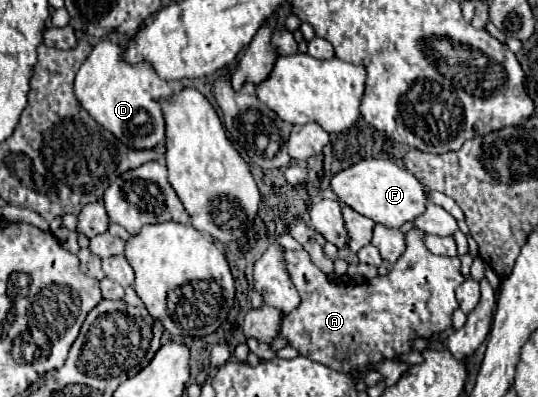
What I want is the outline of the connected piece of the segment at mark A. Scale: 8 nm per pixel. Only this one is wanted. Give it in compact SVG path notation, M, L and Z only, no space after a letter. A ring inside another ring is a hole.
M417 228L405 234L407 250L393 264L393 270L387 276L375 276L365 280L363 284L347 284L329 280L309 258L305 250L285 250L283 262L287 274L295 288L301 294L301 304L281 320L279 338L285 338L301 356L307 356L315 362L321 362L337 372L351 374L359 372L359 378L383 360L397 360L401 354L413 350L413 342L417 338L429 338L445 332L451 326L451 316L459 308L455 300L457 286L465 280L461 274L461 260L455 256L435 256L425 246L425 234Z

